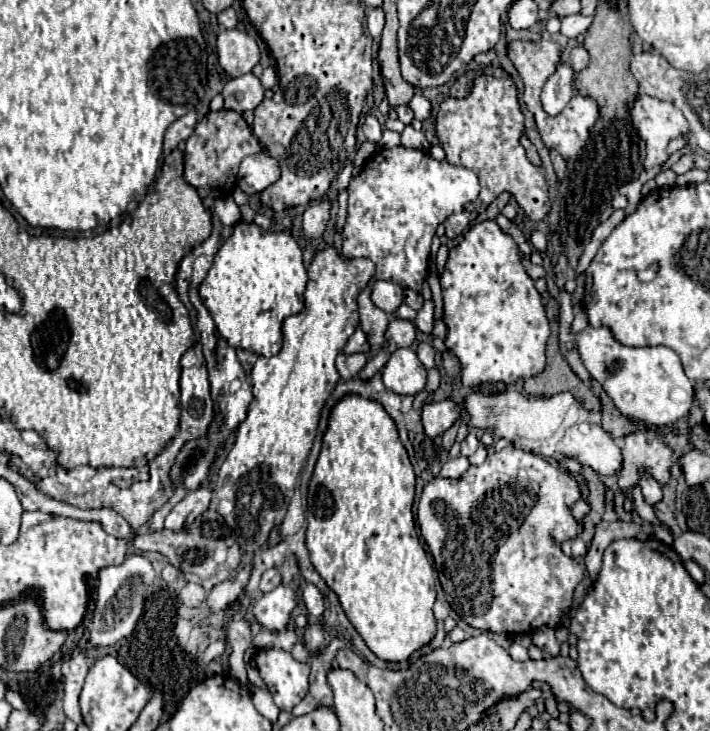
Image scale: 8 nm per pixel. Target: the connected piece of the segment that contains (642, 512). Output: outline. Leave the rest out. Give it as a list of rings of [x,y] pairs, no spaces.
[[[634,487],[634,489],[632,489],[632,497],[634,497],[636,511],[638,511],[640,519],[644,519],[644,521],[648,521],[648,523],[652,523],[652,525],[662,525],[662,523],[658,523],[658,519],[656,519],[656,515],[654,515],[654,509],[652,509],[650,505],[646,505],[646,503],[644,503],[642,493],[640,493],[640,489],[638,489],[638,487]]]

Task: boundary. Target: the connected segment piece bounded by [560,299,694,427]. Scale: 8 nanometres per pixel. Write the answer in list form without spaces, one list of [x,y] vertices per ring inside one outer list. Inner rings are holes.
[[[560,301],[560,349],[564,353],[578,351],[588,373],[606,389],[614,405],[622,415],[648,425],[662,427],[673,425],[692,407],[692,381],[684,375],[680,357],[670,347],[644,347],[634,349],[616,341],[608,327],[586,327],[584,331],[572,331],[572,303]]]

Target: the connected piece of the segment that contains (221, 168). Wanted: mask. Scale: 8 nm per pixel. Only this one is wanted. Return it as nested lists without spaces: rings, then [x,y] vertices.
[[[210,111],[186,141],[184,151],[184,179],[196,187],[200,197],[230,197],[236,189],[238,165],[246,155],[260,151],[260,143],[252,129],[236,111]]]

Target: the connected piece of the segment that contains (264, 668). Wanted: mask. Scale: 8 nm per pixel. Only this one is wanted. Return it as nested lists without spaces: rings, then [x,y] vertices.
[[[258,649],[252,665],[258,669],[280,711],[292,711],[308,693],[310,665],[298,663],[282,649]]]

